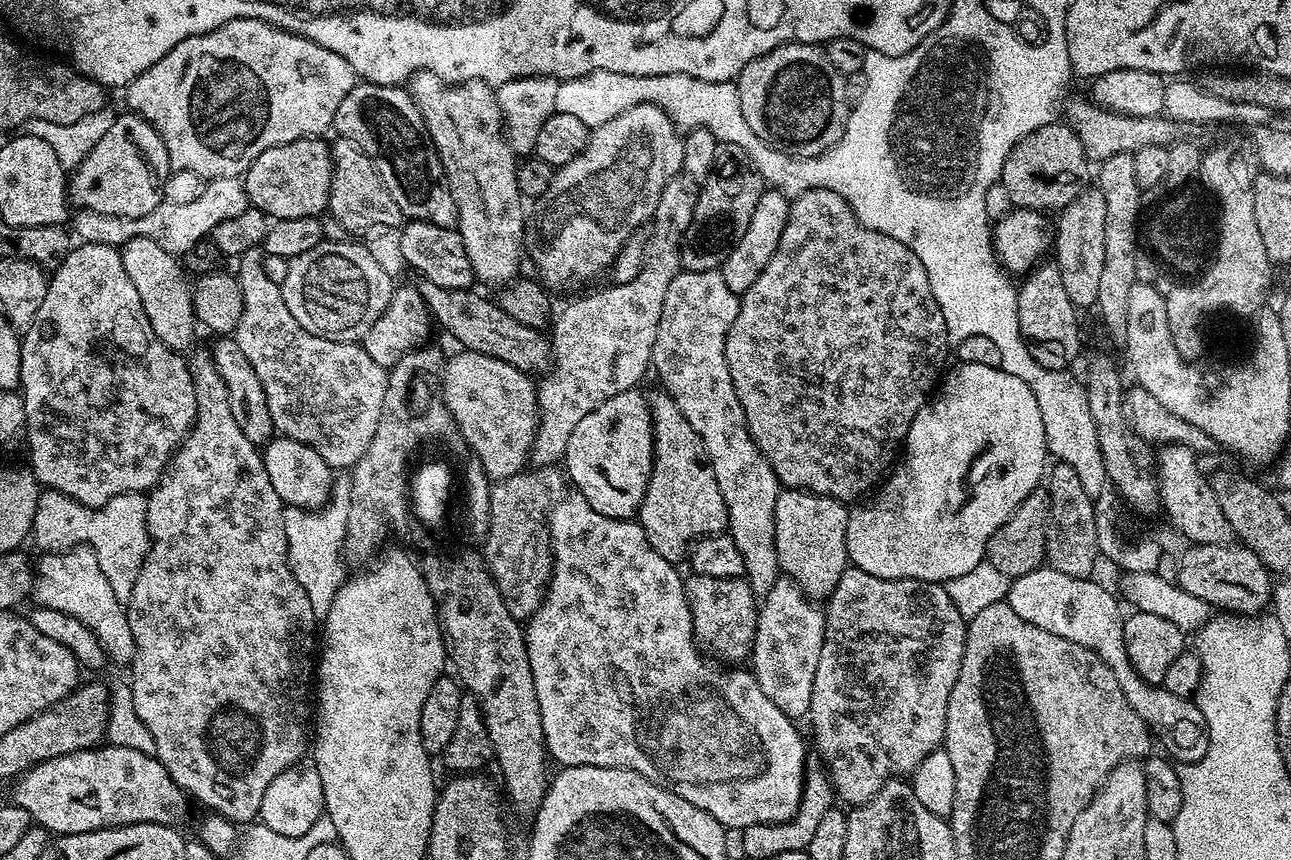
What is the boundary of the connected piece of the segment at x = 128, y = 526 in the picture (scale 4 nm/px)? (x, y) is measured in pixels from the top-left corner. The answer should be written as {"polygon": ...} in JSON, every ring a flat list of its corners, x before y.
{"polygon":[[44,488,34,510,31,535,36,536,36,544,44,552,71,550,77,546,93,548,102,566,102,574,110,582,114,595,127,602,134,590,134,582,142,570,148,556,148,522,146,512,148,502,145,493,122,494,101,508,88,508,74,498,53,488]]}

